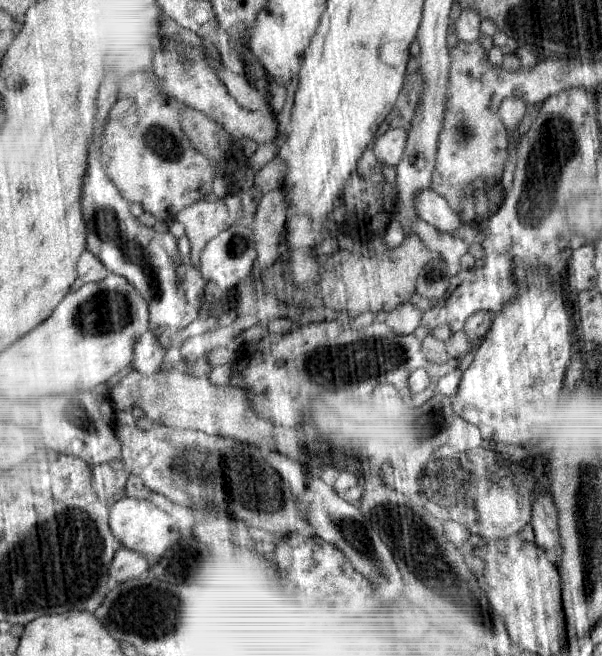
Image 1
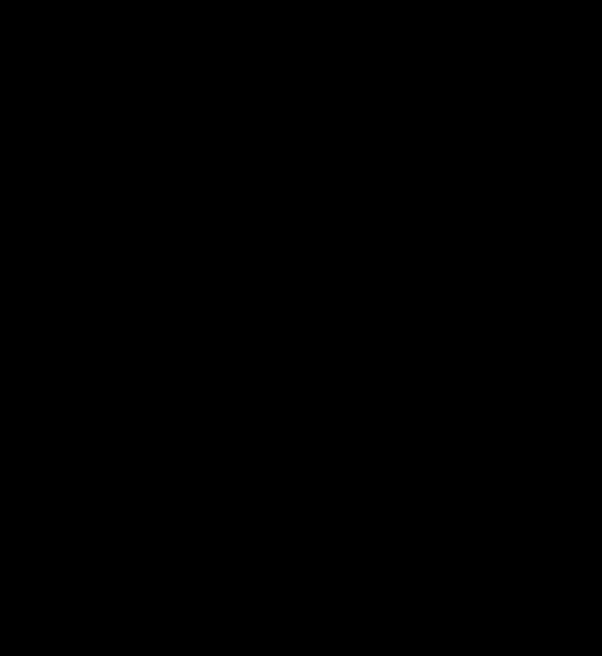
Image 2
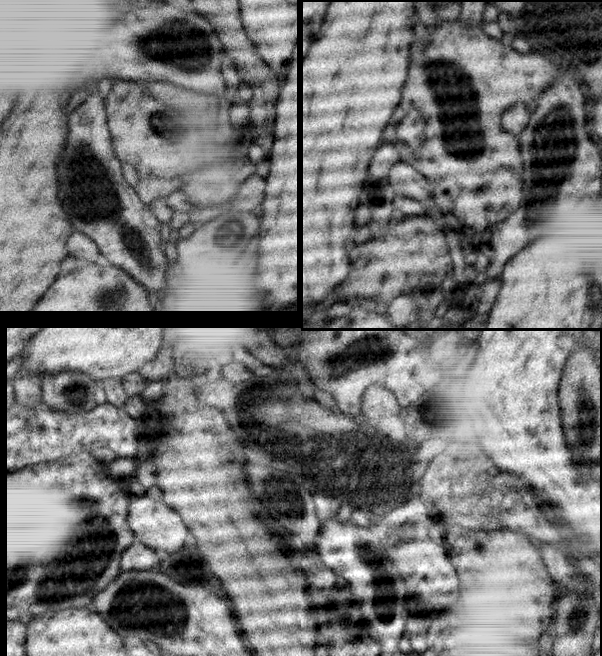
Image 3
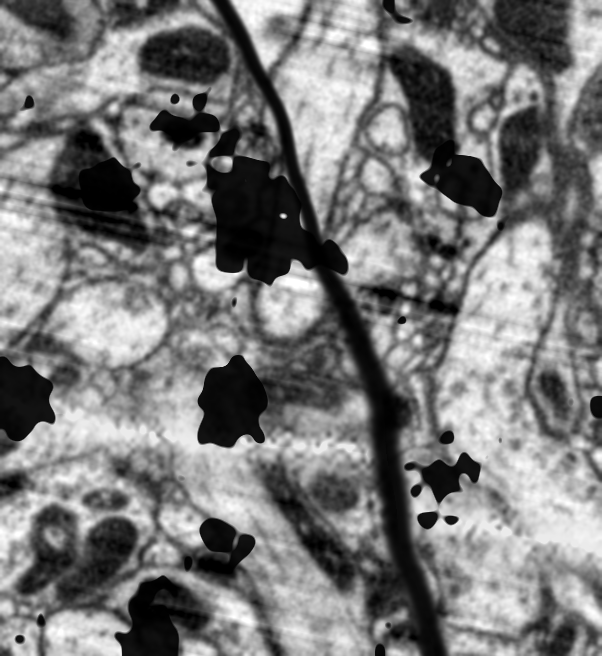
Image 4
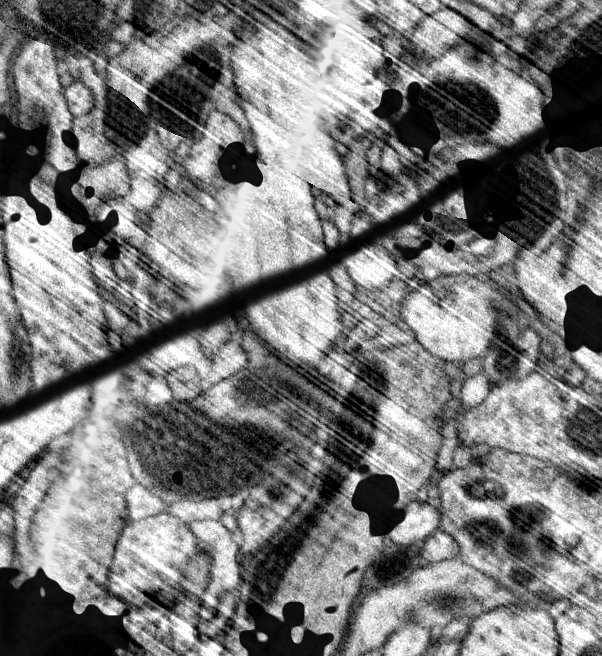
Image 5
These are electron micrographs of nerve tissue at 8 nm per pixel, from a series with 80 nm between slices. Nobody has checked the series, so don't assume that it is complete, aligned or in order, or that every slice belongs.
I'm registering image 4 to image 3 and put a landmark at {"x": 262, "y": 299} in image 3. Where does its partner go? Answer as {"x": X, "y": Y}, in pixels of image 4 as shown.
{"x": 281, "y": 305}

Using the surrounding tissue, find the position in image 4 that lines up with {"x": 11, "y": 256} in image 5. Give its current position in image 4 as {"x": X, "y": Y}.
{"x": 548, "y": 268}

